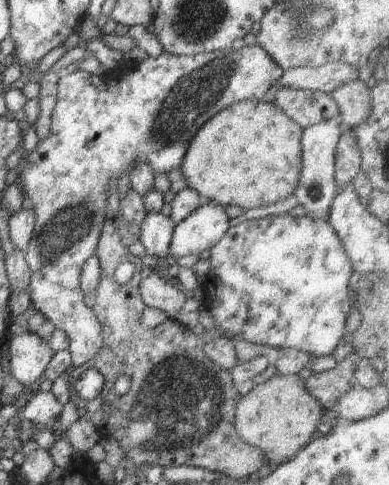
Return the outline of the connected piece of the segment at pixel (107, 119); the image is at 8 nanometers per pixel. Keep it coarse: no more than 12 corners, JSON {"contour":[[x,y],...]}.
{"contour":[[258,46],[60,76],[18,183],[31,309],[75,367],[103,347],[80,275],[109,184],[182,168],[215,114],[265,102]]}

